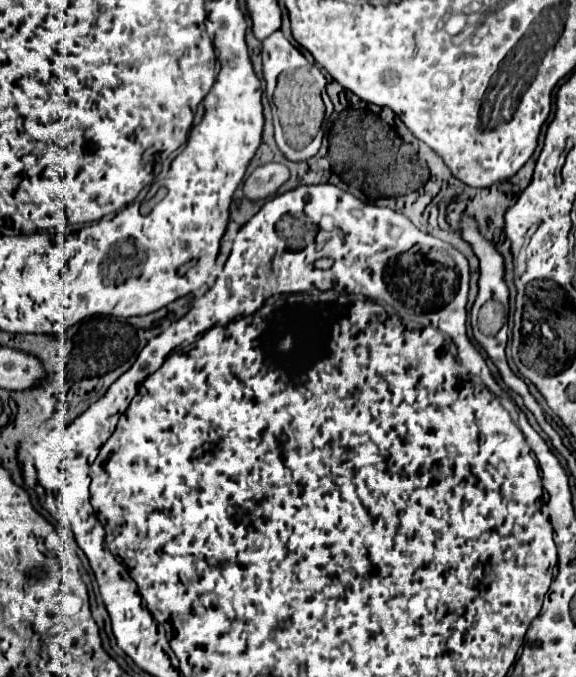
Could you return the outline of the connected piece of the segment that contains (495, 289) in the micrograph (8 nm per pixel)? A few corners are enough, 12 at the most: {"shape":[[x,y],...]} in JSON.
{"shape":[[462,218],[462,238],[480,260],[474,312],[488,300],[508,304],[504,262],[472,218]]}

